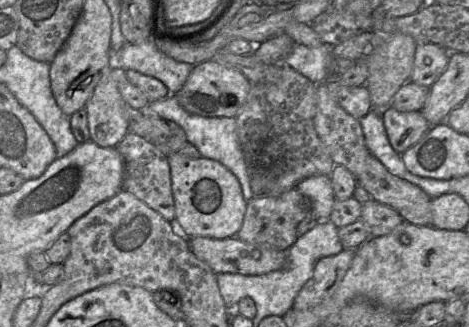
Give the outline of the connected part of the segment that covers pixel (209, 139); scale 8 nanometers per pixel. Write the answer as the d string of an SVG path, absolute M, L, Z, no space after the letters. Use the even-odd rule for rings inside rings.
M175 94L150 102L145 110L148 114L156 114L177 123L184 130L188 143L193 144L202 157L220 162L236 176L246 202L254 197L250 186L250 166L238 139L235 117L204 117L191 114L179 104Z

